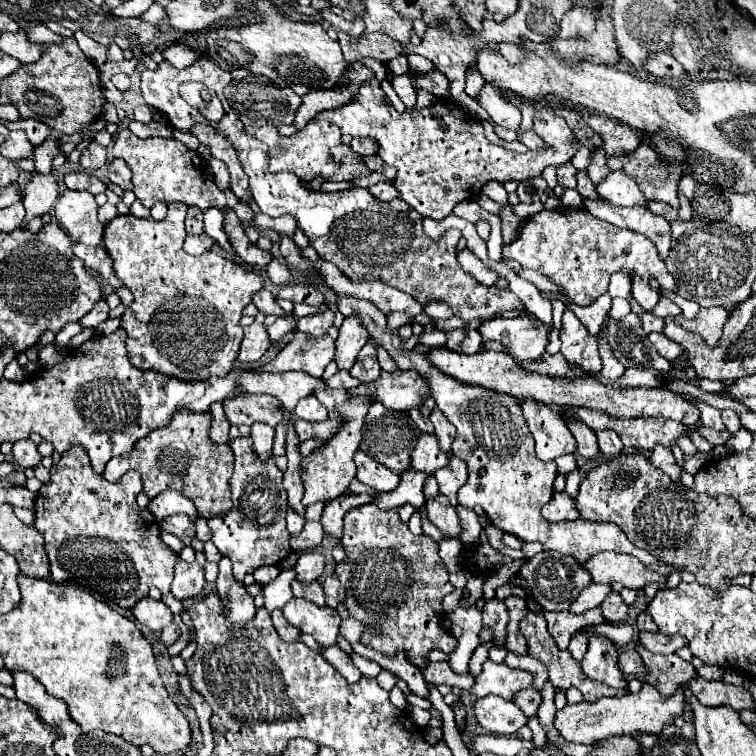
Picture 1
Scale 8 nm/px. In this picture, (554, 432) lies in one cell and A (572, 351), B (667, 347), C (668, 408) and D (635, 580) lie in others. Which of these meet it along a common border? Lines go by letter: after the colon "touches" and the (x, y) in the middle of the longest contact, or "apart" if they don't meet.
A: apart
B: apart
C: touches (539, 402)
D: apart

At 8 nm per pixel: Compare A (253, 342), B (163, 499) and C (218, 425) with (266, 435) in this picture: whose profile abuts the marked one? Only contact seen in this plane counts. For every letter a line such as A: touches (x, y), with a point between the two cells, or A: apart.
A: apart
B: apart
C: apart

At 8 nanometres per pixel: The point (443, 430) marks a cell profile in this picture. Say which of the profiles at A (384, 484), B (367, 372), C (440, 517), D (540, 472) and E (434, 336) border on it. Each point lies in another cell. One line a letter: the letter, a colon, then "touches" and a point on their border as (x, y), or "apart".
A: apart
B: apart
C: apart
D: touches (450, 423)
E: apart

